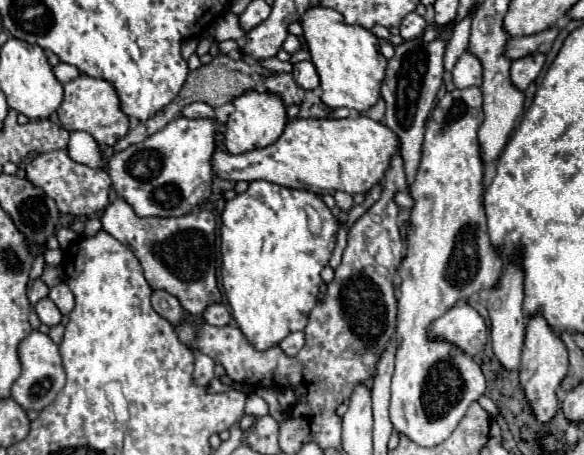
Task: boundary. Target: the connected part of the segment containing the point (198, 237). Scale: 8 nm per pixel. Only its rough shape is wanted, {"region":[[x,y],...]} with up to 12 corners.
{"region":[[118,198],[102,230],[152,290],[188,312],[220,302],[214,216],[138,218]]}

